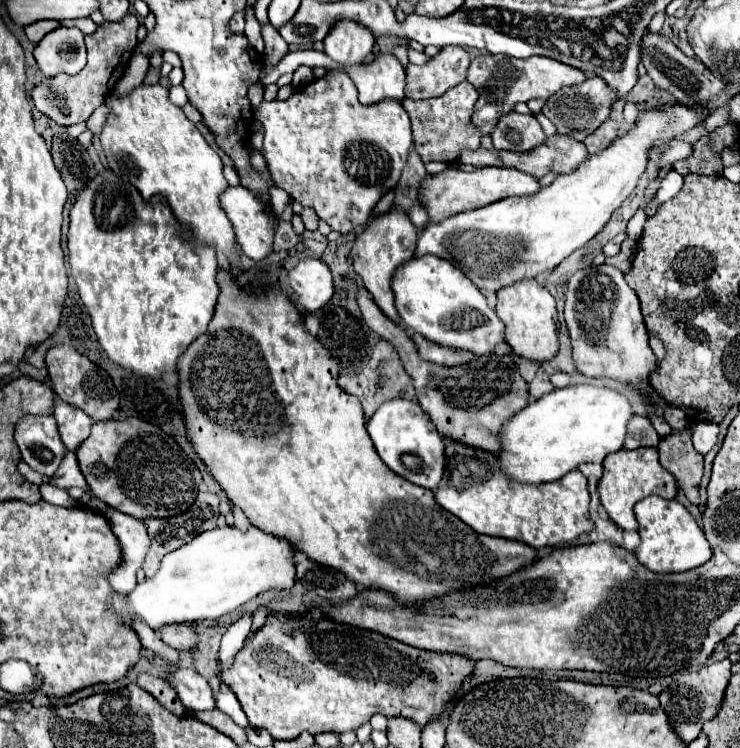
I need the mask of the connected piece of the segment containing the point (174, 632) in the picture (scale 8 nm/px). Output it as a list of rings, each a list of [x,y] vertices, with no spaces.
[[[182,622],[182,624],[176,624],[176,626],[162,626],[158,630],[162,642],[166,642],[168,646],[176,648],[176,650],[192,650],[196,648],[198,644],[198,634],[196,634],[196,628],[192,626],[192,622]]]

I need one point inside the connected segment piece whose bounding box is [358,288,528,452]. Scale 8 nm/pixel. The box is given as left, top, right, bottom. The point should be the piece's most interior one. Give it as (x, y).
(470, 403)

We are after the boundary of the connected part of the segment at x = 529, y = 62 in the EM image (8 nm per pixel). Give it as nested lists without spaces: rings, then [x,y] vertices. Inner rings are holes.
[[[492,54],[478,56],[470,64],[470,84],[480,94],[472,122],[482,130],[482,134],[490,134],[494,130],[496,122],[504,114],[510,114],[518,102],[528,102],[532,98],[546,100],[554,92],[558,92],[560,88],[574,86],[584,80],[586,80],[586,74],[582,70],[576,70],[572,66],[564,66],[562,62],[556,62],[556,60],[544,58],[544,56],[532,56],[526,60],[520,60],[520,58],[502,60]]]

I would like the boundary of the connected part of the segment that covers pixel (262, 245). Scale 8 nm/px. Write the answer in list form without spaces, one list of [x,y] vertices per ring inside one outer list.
[[[230,186],[224,194],[220,194],[220,206],[224,206],[224,212],[228,214],[232,222],[236,242],[242,248],[242,252],[256,262],[264,260],[272,250],[274,228],[276,228],[276,218],[272,216],[272,212],[268,212],[266,204],[258,196],[254,196],[250,190],[246,190],[244,186]]]

